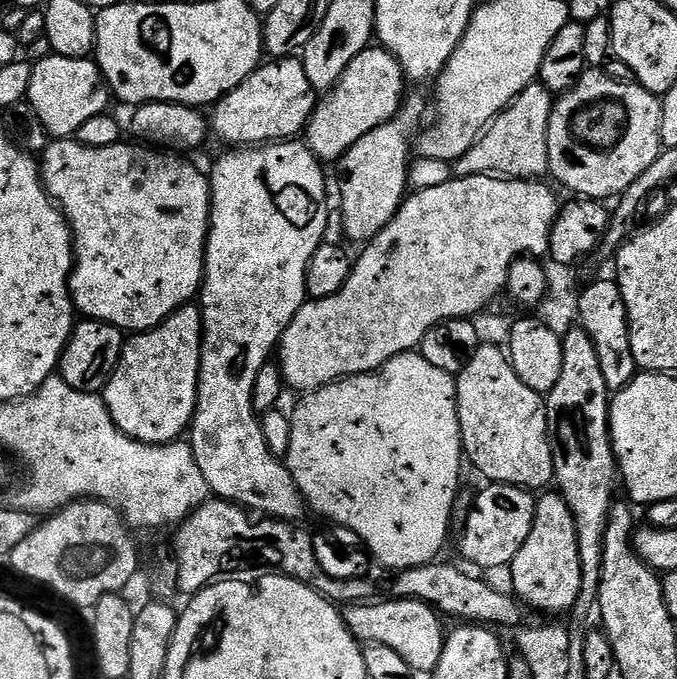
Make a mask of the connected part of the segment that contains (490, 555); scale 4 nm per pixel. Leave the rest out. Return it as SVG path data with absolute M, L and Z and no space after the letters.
M489 483L484 487L488 488L477 494L476 505L473 506L472 513L464 524L464 533L460 536L460 552L470 563L477 564L480 568L507 569L518 554L518 550L522 550L526 538L530 538L530 530L536 517L537 497L529 489L515 488L509 484Z

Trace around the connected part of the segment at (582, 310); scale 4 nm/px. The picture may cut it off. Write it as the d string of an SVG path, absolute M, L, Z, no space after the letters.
M615 279L596 280L593 284L582 287L578 292L578 324L590 336L594 350L598 354L598 366L602 366L602 378L606 378L609 390L619 390L633 380L638 374L636 359L630 346L630 330L628 329L628 311L622 298L622 290Z

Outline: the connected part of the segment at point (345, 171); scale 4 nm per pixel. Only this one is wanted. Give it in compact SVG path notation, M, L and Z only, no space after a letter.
M409 95L406 103L389 124L378 126L370 130L370 134L358 138L358 142L354 142L354 146L350 146L344 157L338 161L340 168L338 208L344 213L344 235L349 241L367 242L374 239L396 216L400 205L404 203L410 188L408 147L411 144L413 147L414 137L421 127L420 119L423 116L423 102L418 97Z

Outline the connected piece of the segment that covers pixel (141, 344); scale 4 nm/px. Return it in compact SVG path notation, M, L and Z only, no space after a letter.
M195 303L185 304L170 314L149 332L129 335L124 342L120 361L108 379L102 399L112 420L120 431L141 440L143 444L170 444L181 439L189 431L192 415L196 413L196 391L200 377L200 347L204 341L204 316Z

